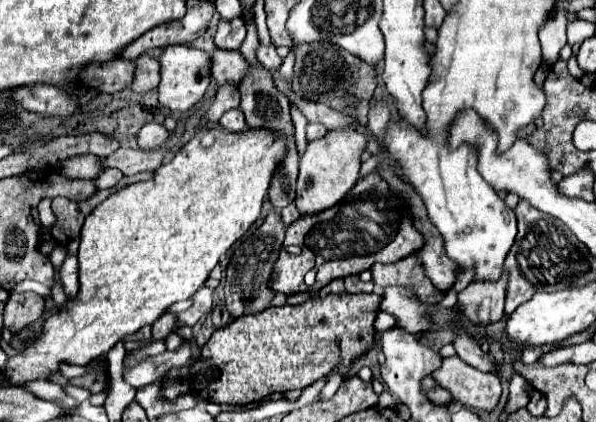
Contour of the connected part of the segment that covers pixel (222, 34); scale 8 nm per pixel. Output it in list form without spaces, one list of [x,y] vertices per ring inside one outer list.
[[[243,19],[219,23],[217,33],[215,33],[215,47],[217,49],[237,51],[243,41],[245,41],[245,21]]]

